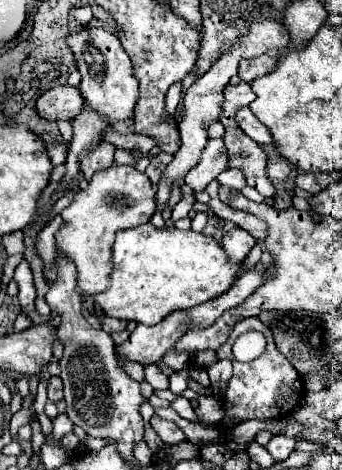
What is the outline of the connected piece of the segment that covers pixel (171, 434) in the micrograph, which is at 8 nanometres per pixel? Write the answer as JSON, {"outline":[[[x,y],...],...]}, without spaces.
{"outline":[[[153,416],[149,422],[151,422],[153,430],[161,436],[161,440],[163,440],[165,444],[175,446],[175,444],[179,444],[179,442],[185,440],[185,434],[181,432],[181,428],[179,428],[175,422],[163,420],[163,418],[159,418],[159,416]]]}

